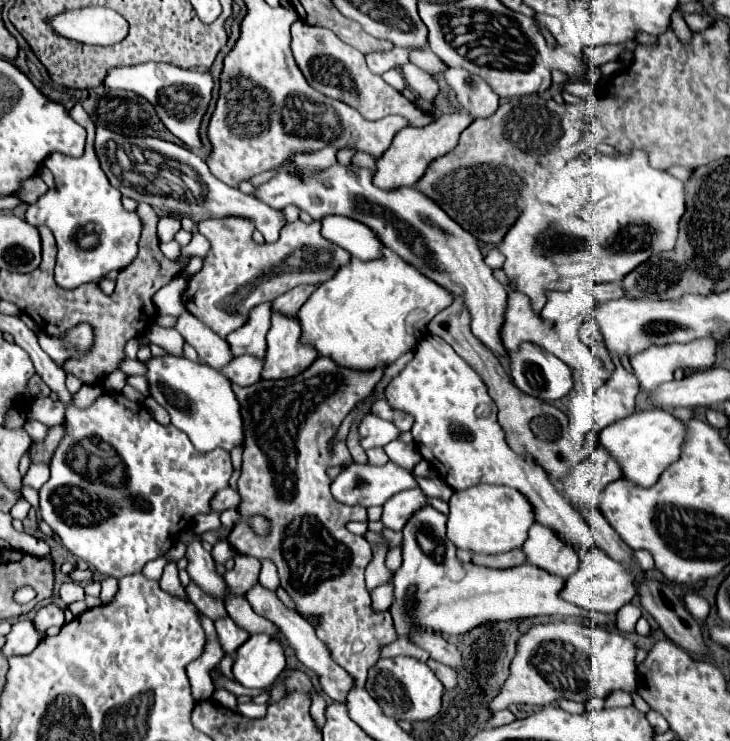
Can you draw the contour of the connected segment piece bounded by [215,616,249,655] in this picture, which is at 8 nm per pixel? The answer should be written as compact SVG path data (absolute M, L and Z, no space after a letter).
M229 616L217 620L215 628L217 628L217 634L219 634L224 652L230 655L233 655L241 646L241 642L245 642L249 638L249 632L243 630L239 624L235 624Z

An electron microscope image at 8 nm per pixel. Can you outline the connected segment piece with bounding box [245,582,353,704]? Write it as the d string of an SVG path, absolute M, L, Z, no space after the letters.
M259 582L245 592L245 598L247 598L247 602L251 604L251 608L253 608L259 616L263 616L263 618L271 620L275 626L279 626L279 630L285 634L287 642L295 648L297 658L299 658L309 670L313 670L313 672L317 674L321 690L323 690L331 700L345 704L345 702L347 702L347 694L349 694L349 690L353 688L353 678L331 658L331 650L327 648L327 644L323 644L323 642L317 638L315 628L313 628L303 616L299 616L295 610L287 608L287 606L277 598L277 594L275 594L273 590L267 590L267 588L261 586Z

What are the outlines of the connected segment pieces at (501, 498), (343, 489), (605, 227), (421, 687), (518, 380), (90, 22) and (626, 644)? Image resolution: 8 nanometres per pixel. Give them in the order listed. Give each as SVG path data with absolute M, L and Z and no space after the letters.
M479 484L463 492L455 492L449 500L451 512L447 522L447 538L463 550L473 554L499 554L521 548L527 540L527 532L535 522L535 510L531 502L509 486Z
M387 462L385 466L371 466L371 464L351 464L347 466L331 484L331 494L343 502L343 504L359 504L359 506L383 506L391 496L395 496L397 492L403 492L403 490L409 490L409 488L415 488L417 486L417 480L415 476L397 466L397 464L391 464Z
M573 144L571 148L579 148L577 156L553 156L553 168L551 156L545 158L549 160L549 170L541 170L519 220L499 244L499 250L505 254L503 272L509 278L511 290L529 296L535 312L543 310L547 292L551 290L569 290L577 282L621 282L631 270L649 260L653 254L671 250L679 234L679 222L687 208L685 184L681 180L673 178L665 170L653 168L647 152L643 150L605 156L596 152L597 144L587 146L595 146L595 150L583 152L583 144Z
M381 658L371 670L365 684L371 698L383 708L383 712L395 720L429 720L441 710L443 684L431 672L431 668L415 658Z
M537 344L509 352L509 370L515 386L539 400L559 400L573 388L571 368Z
M85 6L47 18L51 30L83 44L115 44L127 36L127 20L111 8Z
M573 622L533 626L519 638L517 654L511 660L511 674L487 708L489 712L499 712L509 704L549 706L561 698L585 702L593 696L607 698L615 690L633 692L637 688L635 652L637 648L629 638L605 628Z

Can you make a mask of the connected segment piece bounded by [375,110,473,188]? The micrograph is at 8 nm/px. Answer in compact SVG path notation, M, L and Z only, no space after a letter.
M463 110L453 112L453 114L445 114L437 120L433 120L431 124L423 126L423 128L415 128L409 126L407 130L399 132L399 136L395 136L393 144L389 146L389 150L377 160L377 172L375 172L375 184L379 184L379 188L401 188L403 184L407 186L415 186L417 180L425 174L427 166L451 152L461 136L461 132L471 124L473 120L467 120L467 116L463 116Z

